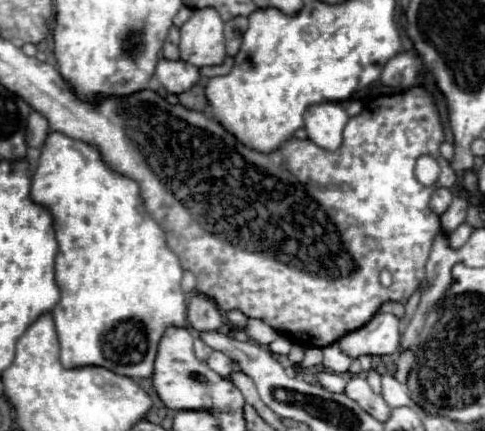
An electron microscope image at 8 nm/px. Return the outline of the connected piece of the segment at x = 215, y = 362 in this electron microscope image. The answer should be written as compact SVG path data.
M213 351L211 357L207 359L207 365L209 365L217 375L221 375L221 377L225 377L225 379L231 375L231 367L233 367L231 363L233 363L233 361L231 361L227 355L223 355L221 351Z

